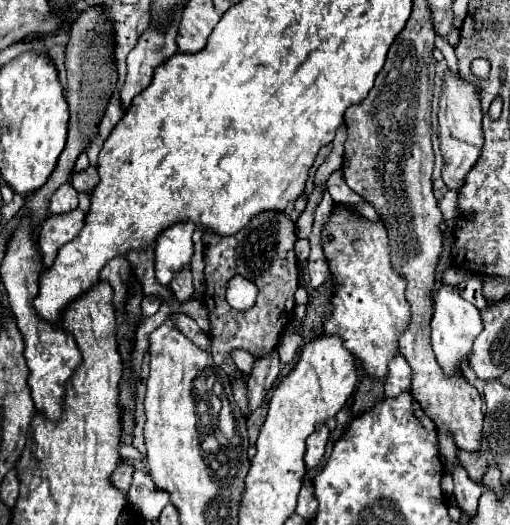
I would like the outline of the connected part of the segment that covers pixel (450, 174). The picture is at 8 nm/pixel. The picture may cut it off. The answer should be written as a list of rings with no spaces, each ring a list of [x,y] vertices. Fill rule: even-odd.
[[[447,72],[443,96],[439,102],[439,140],[441,140],[441,152],[443,152],[443,182],[449,190],[459,190],[463,186],[463,180],[467,172],[471,172],[473,164],[477,164],[483,148],[483,130],[481,130],[481,106],[479,106],[479,94],[475,86],[463,82],[453,72]]]

